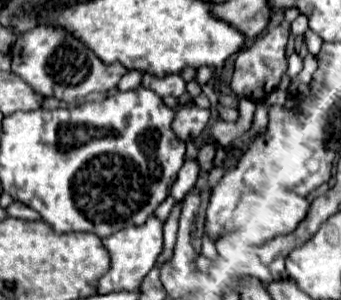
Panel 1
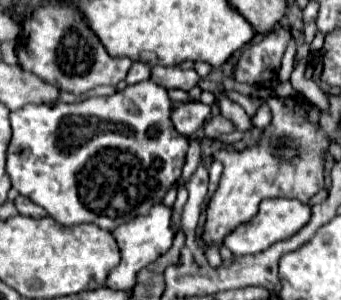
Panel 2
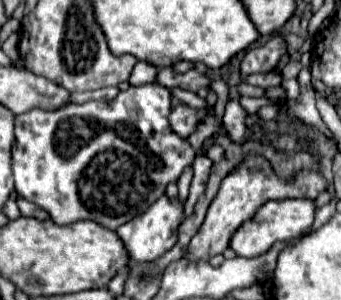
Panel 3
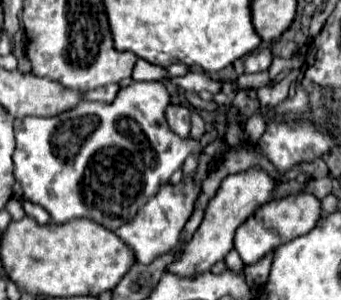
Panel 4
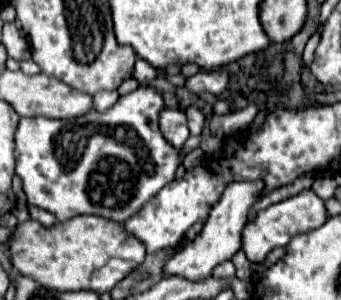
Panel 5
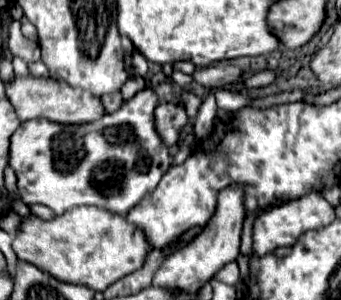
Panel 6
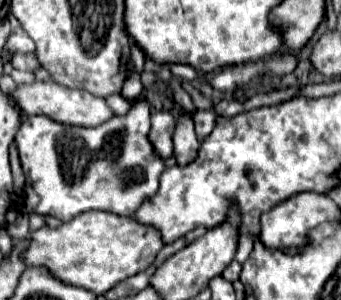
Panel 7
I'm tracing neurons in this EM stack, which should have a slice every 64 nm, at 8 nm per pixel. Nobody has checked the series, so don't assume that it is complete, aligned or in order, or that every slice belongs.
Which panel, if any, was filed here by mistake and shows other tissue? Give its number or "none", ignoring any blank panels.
none

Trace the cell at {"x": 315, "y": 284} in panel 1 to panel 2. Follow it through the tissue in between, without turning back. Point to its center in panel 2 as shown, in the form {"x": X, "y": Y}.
{"x": 321, "y": 272}

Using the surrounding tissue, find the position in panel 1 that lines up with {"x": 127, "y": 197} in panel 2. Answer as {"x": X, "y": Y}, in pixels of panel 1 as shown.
{"x": 123, "y": 204}

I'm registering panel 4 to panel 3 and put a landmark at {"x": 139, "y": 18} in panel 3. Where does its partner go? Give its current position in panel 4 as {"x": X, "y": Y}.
{"x": 141, "y": 20}

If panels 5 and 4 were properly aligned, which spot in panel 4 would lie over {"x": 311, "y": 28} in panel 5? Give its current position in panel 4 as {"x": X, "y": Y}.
{"x": 306, "y": 29}

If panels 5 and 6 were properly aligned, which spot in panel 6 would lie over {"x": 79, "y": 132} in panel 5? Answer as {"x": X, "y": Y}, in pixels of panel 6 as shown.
{"x": 78, "y": 132}

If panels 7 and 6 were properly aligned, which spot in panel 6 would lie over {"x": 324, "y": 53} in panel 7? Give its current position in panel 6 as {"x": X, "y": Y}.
{"x": 330, "y": 56}

